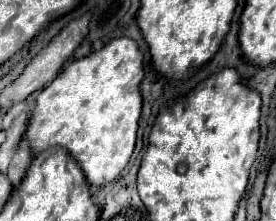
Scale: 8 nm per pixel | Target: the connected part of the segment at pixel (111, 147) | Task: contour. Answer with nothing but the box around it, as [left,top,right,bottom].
[26,38,144,186]

